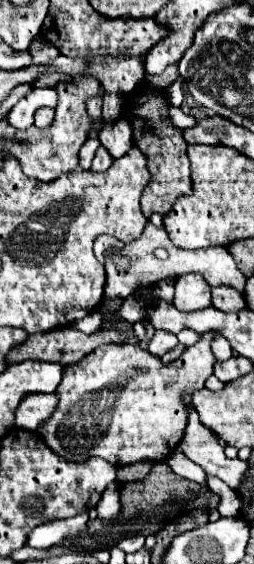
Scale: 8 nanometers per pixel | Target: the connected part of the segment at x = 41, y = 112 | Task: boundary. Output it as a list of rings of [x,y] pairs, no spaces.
[[[38,108],[34,112],[34,126],[38,126],[38,128],[50,126],[52,118],[54,118],[54,108]]]

